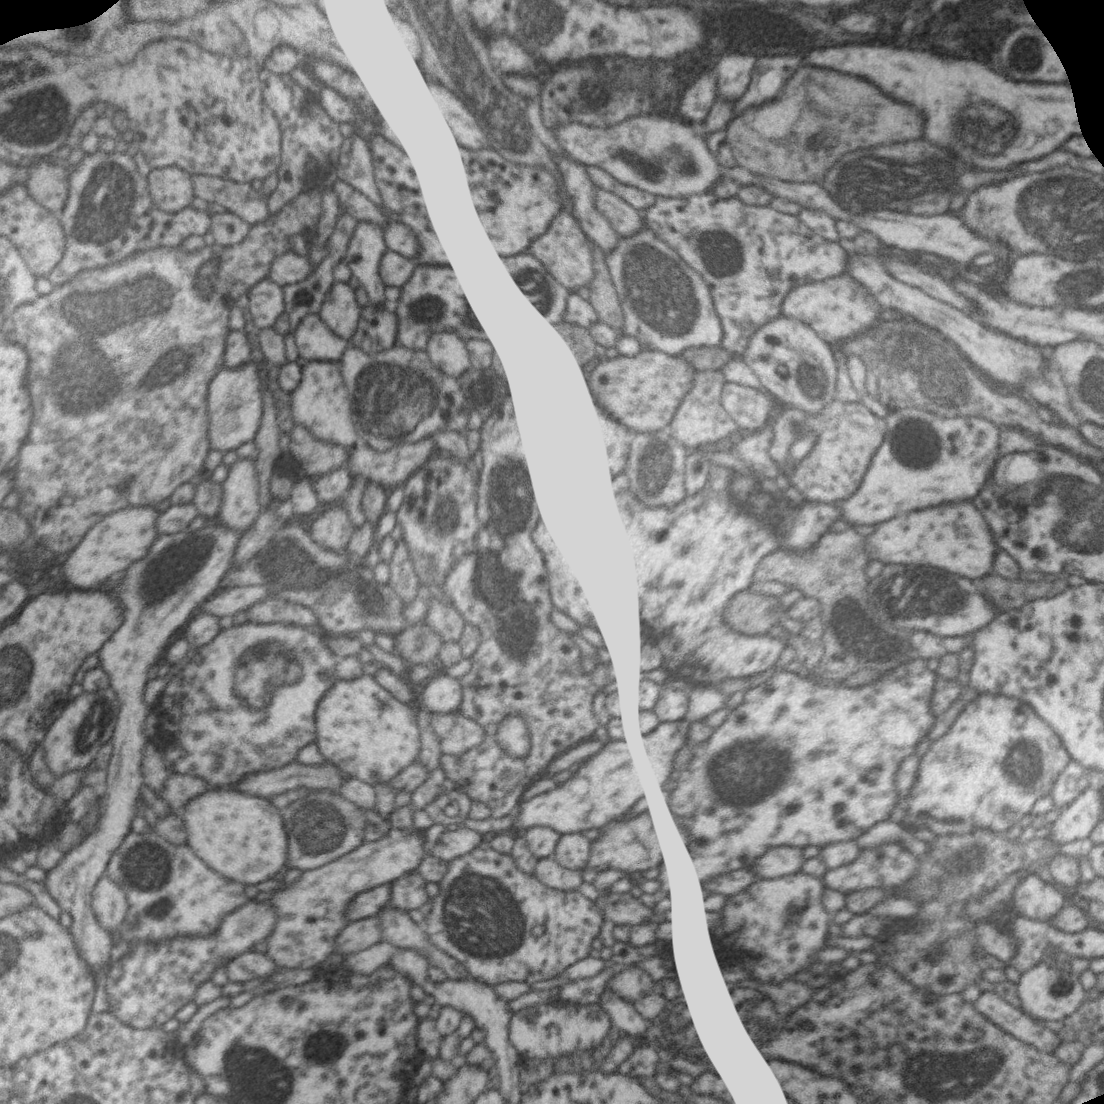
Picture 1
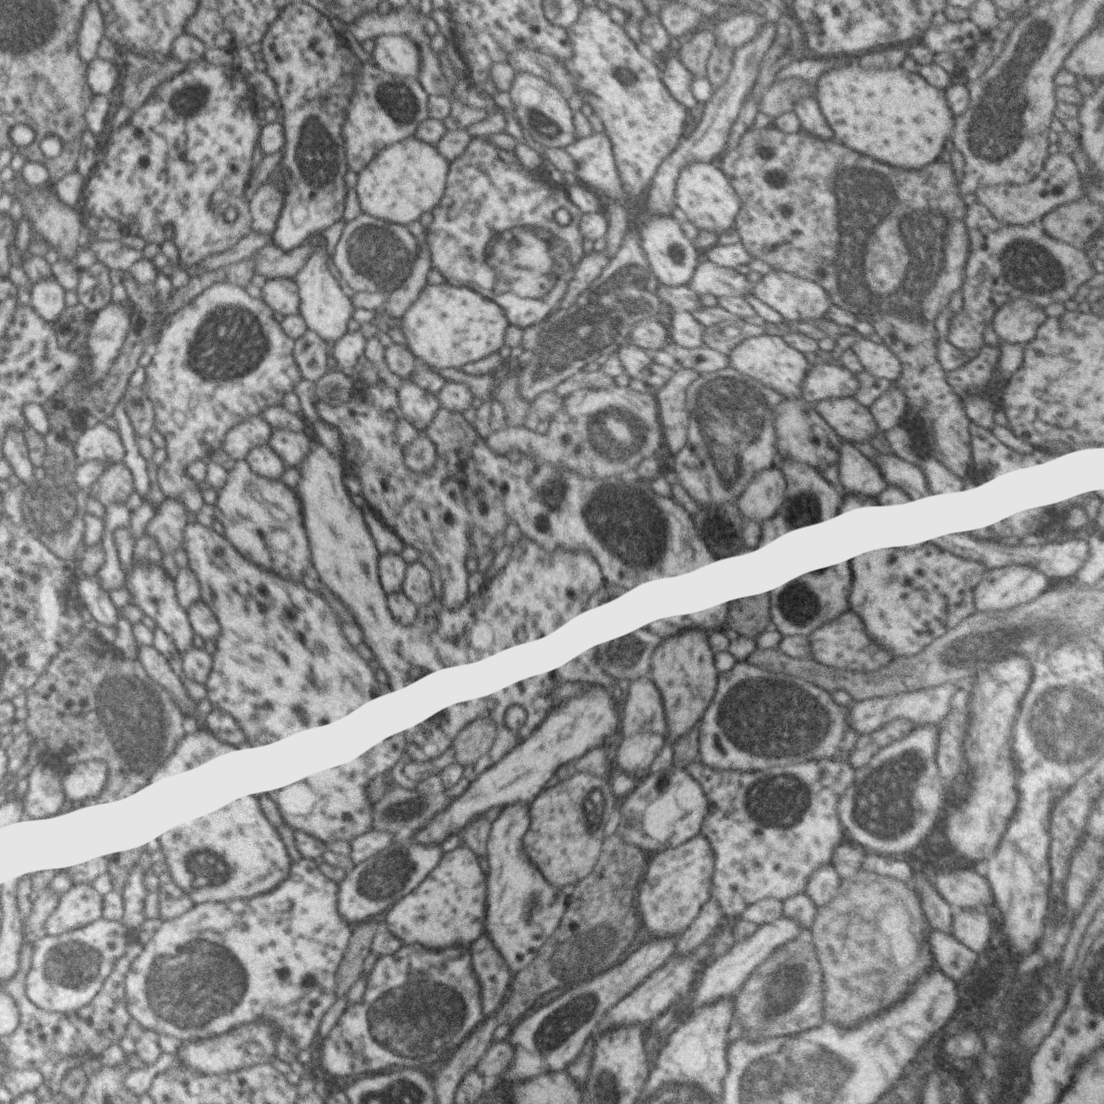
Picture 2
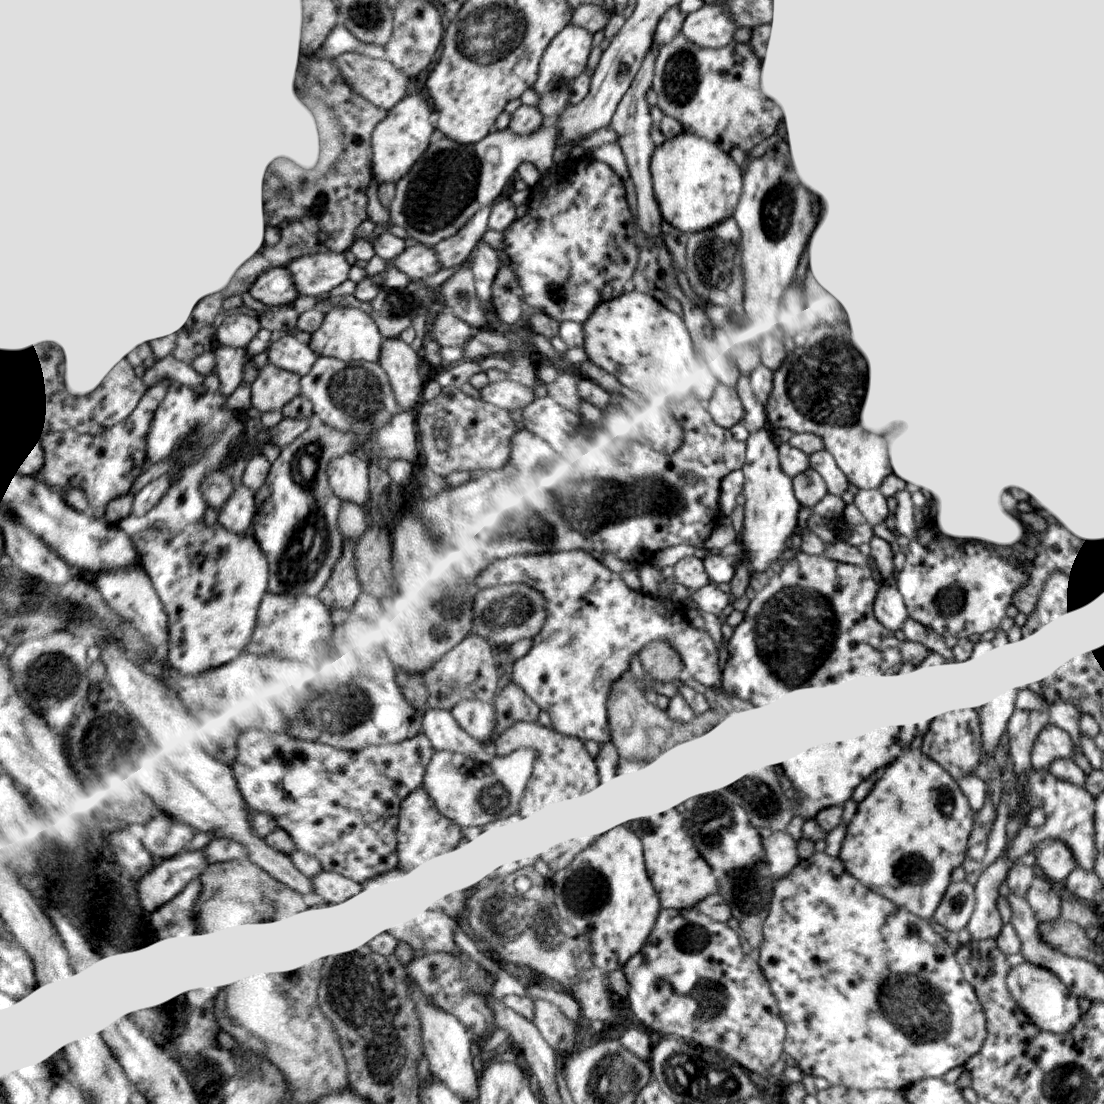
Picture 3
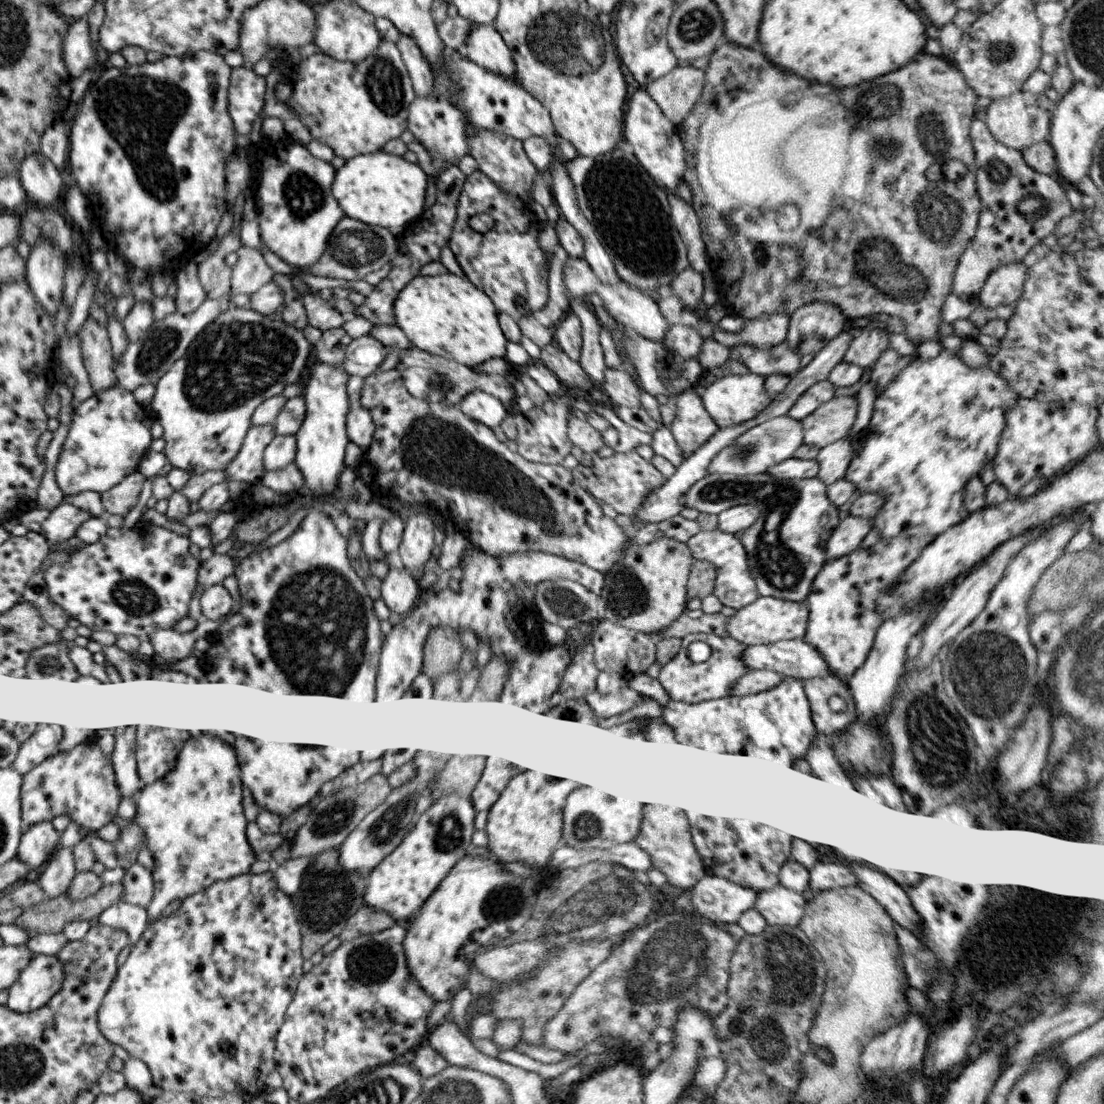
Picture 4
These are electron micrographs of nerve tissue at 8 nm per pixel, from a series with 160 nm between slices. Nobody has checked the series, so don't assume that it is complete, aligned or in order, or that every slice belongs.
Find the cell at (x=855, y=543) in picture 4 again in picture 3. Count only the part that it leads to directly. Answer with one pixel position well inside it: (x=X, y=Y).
(x=238, y=512)

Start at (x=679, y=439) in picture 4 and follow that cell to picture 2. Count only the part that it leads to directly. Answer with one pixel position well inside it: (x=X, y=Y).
(x=671, y=399)

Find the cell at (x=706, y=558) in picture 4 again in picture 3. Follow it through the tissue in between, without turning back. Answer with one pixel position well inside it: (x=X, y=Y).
(x=342, y=587)

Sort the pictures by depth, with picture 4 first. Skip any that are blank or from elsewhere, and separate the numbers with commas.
4, 3, 1, 2

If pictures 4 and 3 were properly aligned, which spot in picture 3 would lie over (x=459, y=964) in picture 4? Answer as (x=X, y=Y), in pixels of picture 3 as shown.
(x=617, y=944)

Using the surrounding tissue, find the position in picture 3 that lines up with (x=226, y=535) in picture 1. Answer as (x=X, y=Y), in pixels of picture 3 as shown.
(x=415, y=250)

